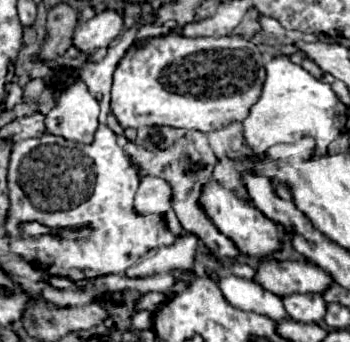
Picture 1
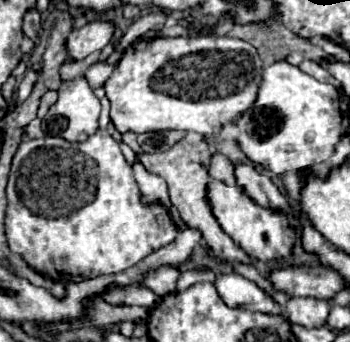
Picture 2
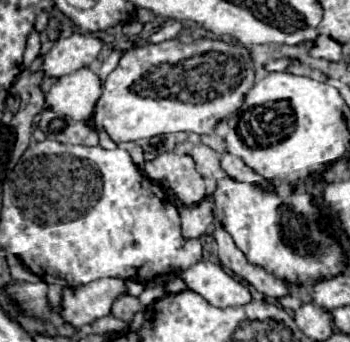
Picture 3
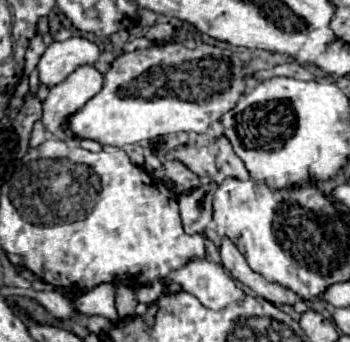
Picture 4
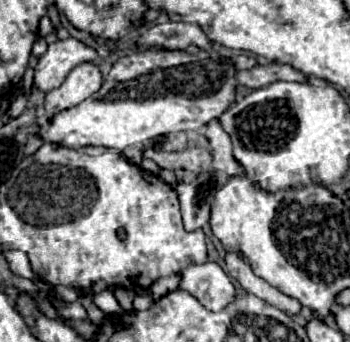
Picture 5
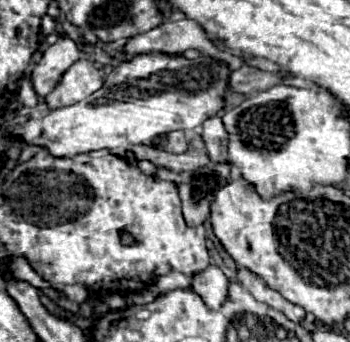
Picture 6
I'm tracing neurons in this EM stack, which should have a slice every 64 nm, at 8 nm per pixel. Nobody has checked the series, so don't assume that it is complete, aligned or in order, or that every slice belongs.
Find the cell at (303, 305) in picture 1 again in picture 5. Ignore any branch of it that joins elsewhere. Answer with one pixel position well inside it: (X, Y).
(329, 341)

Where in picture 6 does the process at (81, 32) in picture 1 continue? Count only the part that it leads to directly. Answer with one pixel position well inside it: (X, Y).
(57, 59)

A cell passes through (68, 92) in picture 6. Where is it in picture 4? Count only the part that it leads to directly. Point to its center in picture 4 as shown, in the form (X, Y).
(67, 99)

